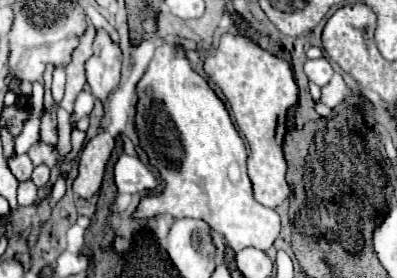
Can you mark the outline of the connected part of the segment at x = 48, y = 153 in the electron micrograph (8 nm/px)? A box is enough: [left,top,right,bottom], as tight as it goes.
[28,140,58,168]

